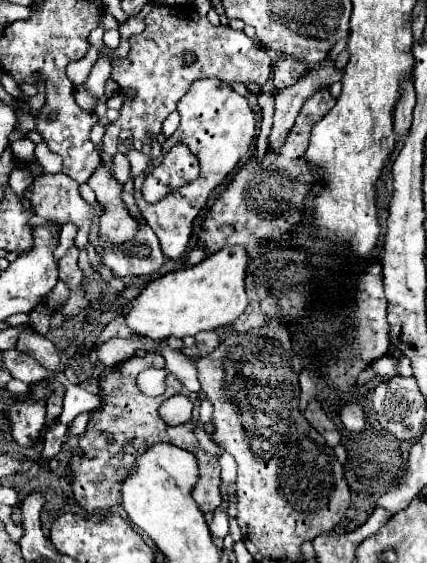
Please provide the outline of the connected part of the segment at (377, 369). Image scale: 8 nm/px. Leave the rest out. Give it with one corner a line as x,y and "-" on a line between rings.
383,356
383,358
375,360
367,370
361,372
357,384
365,384
373,376
383,376
383,378
397,376
397,368
399,368
399,358
397,356

